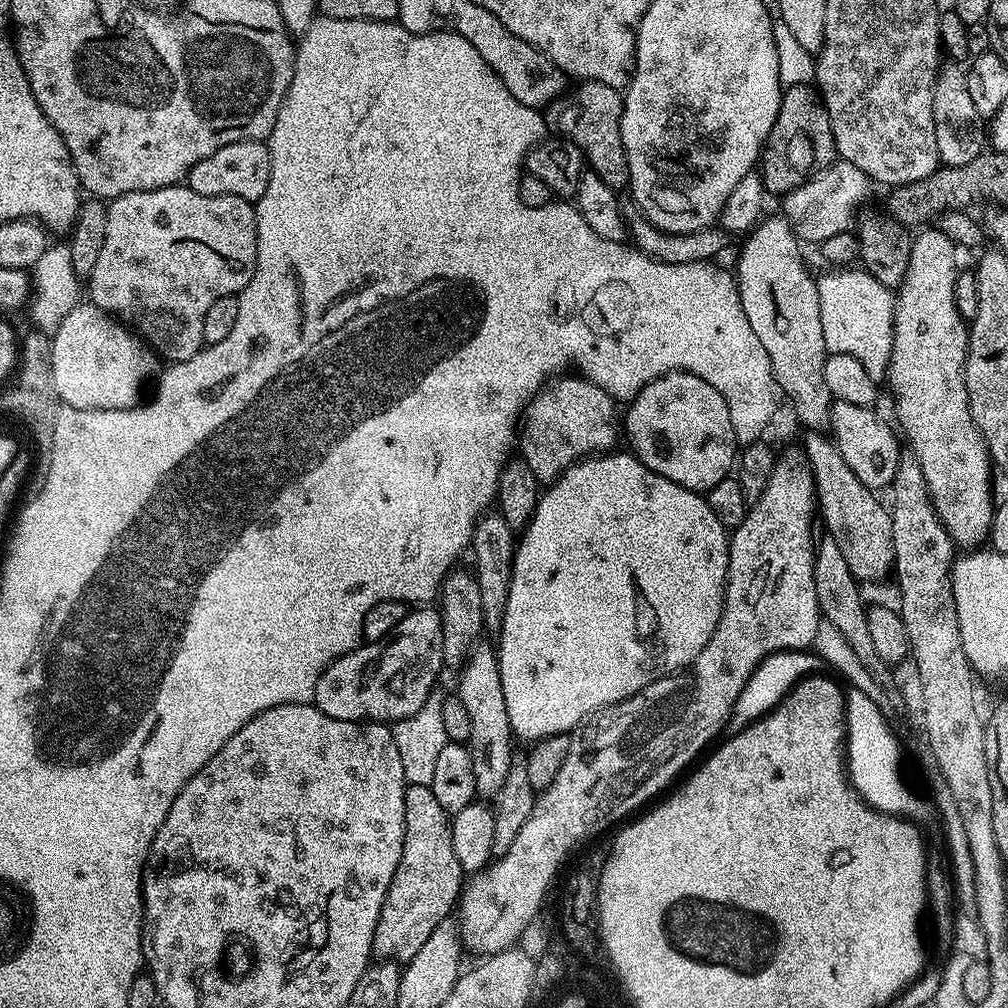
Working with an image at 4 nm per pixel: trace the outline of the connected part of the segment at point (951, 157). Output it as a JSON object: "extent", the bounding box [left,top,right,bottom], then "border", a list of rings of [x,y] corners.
{"extent":[934,62,986,168],"border":[[[948,62],[941,67],[934,86],[934,142],[940,164],[961,168],[986,150],[986,120],[978,114],[970,98],[968,73],[959,63]]]}

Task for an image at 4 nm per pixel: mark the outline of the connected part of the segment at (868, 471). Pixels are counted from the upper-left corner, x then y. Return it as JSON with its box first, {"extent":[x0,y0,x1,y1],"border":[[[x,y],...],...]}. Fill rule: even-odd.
{"extent":[830,401,902,490],"border":[[[832,401],[830,436],[835,441],[837,450],[846,460],[846,464],[858,476],[859,481],[873,490],[887,489],[891,485],[902,455],[901,441],[898,439],[893,425],[889,424],[872,408],[854,406],[854,402]]]}

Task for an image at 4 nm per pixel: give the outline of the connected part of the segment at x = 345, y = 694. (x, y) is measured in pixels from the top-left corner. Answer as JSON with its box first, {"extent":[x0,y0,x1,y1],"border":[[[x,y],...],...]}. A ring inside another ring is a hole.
{"extent":[314,606,444,722],"border":[[[416,606],[407,612],[402,618],[402,622],[398,622],[398,626],[394,626],[394,630],[390,630],[390,634],[386,634],[386,638],[361,643],[355,652],[348,652],[346,655],[338,657],[318,678],[318,686],[314,690],[314,703],[318,710],[322,710],[322,714],[330,714],[330,718],[354,720],[357,722],[397,722],[418,714],[424,704],[429,703],[431,696],[428,695],[431,694],[432,687],[435,686],[436,679],[440,676],[440,668],[443,669],[444,667],[444,655],[442,654],[442,618],[439,611],[432,606]]]}

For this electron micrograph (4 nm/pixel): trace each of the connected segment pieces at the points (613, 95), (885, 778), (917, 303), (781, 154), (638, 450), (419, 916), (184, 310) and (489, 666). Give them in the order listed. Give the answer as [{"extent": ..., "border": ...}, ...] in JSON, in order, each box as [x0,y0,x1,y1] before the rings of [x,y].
[{"extent":[542,80,630,190],"border":[[[580,80],[577,88],[569,87],[553,100],[542,115],[549,133],[569,140],[584,156],[585,165],[606,186],[617,190],[628,188],[630,166],[626,162],[626,150],[622,146],[622,110],[624,97],[621,89],[606,86],[606,82],[597,80]]]},{"extent":[845,687,934,824],"border":[[[851,687],[845,697],[845,733],[846,733],[846,764],[848,767],[849,779],[853,787],[865,801],[880,812],[888,815],[895,815],[903,819],[909,819],[915,823],[923,824],[934,808],[931,801],[920,796],[914,789],[910,788],[902,776],[900,764],[902,754],[897,738],[888,726],[889,719],[882,714],[878,706],[870,698],[866,697],[857,688]]]},{"extent":[886,226,994,550],"border":[[[928,226],[925,227],[923,230],[917,231],[915,233],[913,242],[912,242],[912,249],[910,250],[910,266],[906,270],[906,274],[904,275],[904,281],[900,283],[900,287],[898,291],[895,293],[894,299],[896,301],[896,309],[894,310],[894,334],[892,335],[892,353],[890,354],[890,362],[888,363],[888,374],[886,377],[886,384],[889,384],[892,387],[892,392],[896,395],[896,420],[895,423],[898,425],[900,423],[899,431],[902,433],[904,431],[903,439],[906,441],[908,439],[908,444],[910,447],[911,455],[916,456],[918,458],[918,462],[922,466],[922,474],[926,478],[926,486],[928,487],[928,493],[932,495],[932,501],[934,502],[934,506],[936,507],[936,513],[938,514],[938,518],[942,522],[942,526],[947,530],[948,537],[952,539],[953,545],[959,546],[960,544],[964,547],[964,550],[972,550],[975,549],[977,546],[983,545],[980,544],[989,539],[990,533],[992,531],[992,513],[994,511],[994,499],[992,500],[992,470],[994,471],[994,461],[989,456],[988,448],[984,444],[983,434],[980,433],[979,430],[976,428],[976,424],[974,422],[974,418],[970,414],[970,406],[968,405],[968,391],[966,390],[966,382],[964,381],[964,359],[968,357],[968,330],[969,325],[964,321],[963,318],[958,314],[958,306],[954,306],[954,282],[956,281],[958,275],[958,267],[956,268],[956,252],[958,253],[957,245],[953,244],[952,239],[947,236],[945,232],[940,231],[939,227],[936,226]]]},{"extent":[758,84,835,194],"border":[[[812,84],[784,88],[778,106],[778,118],[758,161],[763,175],[768,178],[773,176],[780,194],[787,194],[835,159],[834,130],[830,126],[828,111],[824,108],[819,91]]]},{"extent":[622,372,738,494],"border":[[[668,372],[646,385],[627,408],[628,413],[623,413],[622,416],[626,440],[628,436],[629,442],[632,443],[631,451],[651,472],[701,494],[706,494],[714,486],[718,486],[718,482],[729,479],[731,472],[728,471],[731,468],[733,471],[734,461],[738,456],[738,445],[734,426],[730,422],[730,410],[722,394],[718,394],[718,390],[710,386],[710,382],[689,372]]]},{"extent":[372,784,466,962],"border":[[[408,784],[404,790],[404,801],[402,858],[384,895],[372,943],[373,957],[397,962],[414,958],[426,938],[434,934],[434,926],[453,915],[466,880],[466,874],[454,855],[450,813],[442,810],[431,787]]]},{"extent":[86,184,256,362],"border":[[[171,184],[168,188],[146,190],[145,192],[131,192],[116,197],[107,205],[106,239],[102,242],[102,254],[98,254],[98,263],[92,268],[92,273],[86,277],[88,284],[87,299],[103,312],[120,321],[137,336],[143,338],[148,347],[157,357],[165,356],[168,362],[183,362],[189,360],[195,352],[205,347],[202,338],[202,321],[206,319],[206,310],[210,310],[213,302],[218,298],[236,296],[250,282],[256,269],[256,210],[249,201],[237,196],[203,196],[192,188]]]},{"extent":[454,642,514,798],"border":[[[477,642],[468,650],[468,656],[459,669],[460,681],[454,688],[460,697],[462,706],[466,706],[466,715],[470,717],[470,738],[467,747],[474,762],[474,782],[476,794],[480,798],[495,798],[514,759],[512,743],[514,737],[510,726],[510,714],[506,714],[506,694],[502,694],[500,677],[500,658],[495,647],[485,642]]]}]

